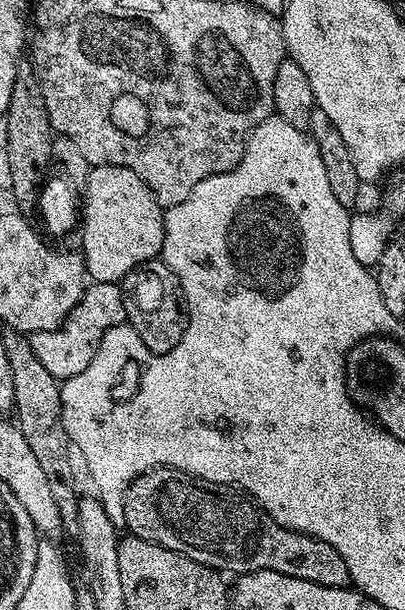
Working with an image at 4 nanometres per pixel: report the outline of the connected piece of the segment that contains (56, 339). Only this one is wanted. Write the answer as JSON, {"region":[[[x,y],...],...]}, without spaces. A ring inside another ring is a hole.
{"region":[[[89,283],[84,289],[84,297],[77,302],[74,310],[54,330],[42,330],[28,336],[34,355],[57,382],[74,378],[74,374],[82,374],[86,366],[94,358],[102,338],[111,328],[127,321],[124,309],[124,289],[120,284]]]}

